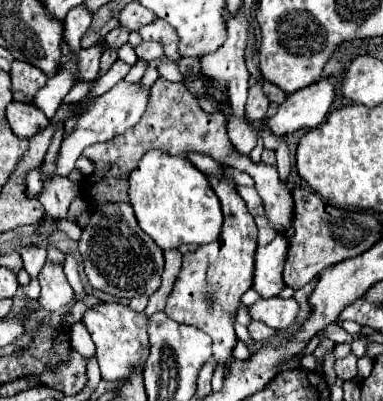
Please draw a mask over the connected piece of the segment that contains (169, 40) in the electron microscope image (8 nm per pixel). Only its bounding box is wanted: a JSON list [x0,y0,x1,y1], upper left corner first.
[139,19,181,61]

